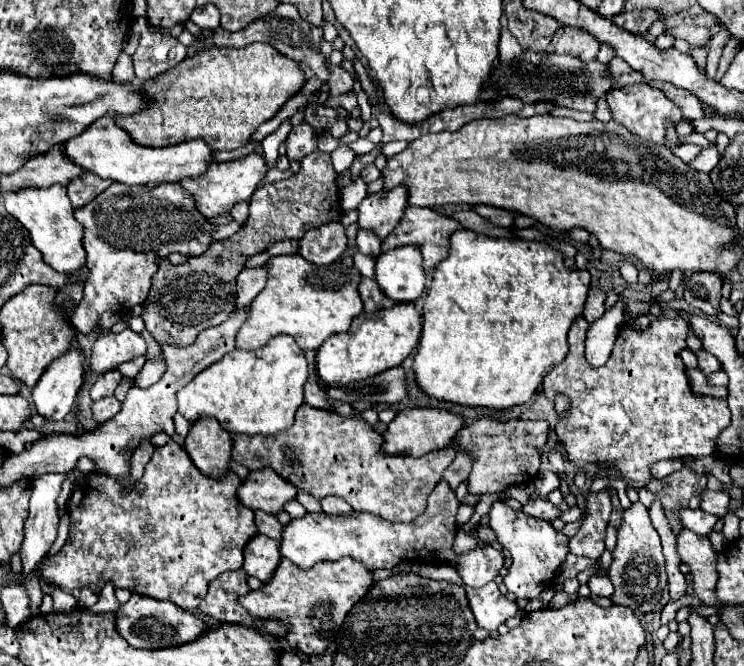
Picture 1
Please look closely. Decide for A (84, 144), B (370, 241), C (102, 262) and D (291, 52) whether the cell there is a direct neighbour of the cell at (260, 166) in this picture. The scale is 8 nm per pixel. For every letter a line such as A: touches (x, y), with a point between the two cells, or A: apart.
A: touches (199, 177)
B: apart
C: touches (195, 201)
D: apart

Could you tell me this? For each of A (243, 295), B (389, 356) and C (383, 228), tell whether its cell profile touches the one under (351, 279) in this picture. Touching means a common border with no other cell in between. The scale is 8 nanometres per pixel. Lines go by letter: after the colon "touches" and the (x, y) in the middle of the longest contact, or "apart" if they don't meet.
A: touches (263, 287)
B: touches (340, 332)
C: apart

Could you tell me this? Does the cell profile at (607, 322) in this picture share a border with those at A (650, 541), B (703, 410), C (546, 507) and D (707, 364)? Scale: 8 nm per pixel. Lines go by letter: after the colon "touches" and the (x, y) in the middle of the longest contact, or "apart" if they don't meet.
A: apart
B: touches (610, 353)
C: apart
D: apart

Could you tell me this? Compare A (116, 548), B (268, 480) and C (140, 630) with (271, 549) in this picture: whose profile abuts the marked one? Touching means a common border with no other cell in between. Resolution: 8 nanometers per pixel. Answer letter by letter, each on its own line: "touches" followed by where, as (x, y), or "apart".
A: touches (244, 548)
B: apart
C: apart

